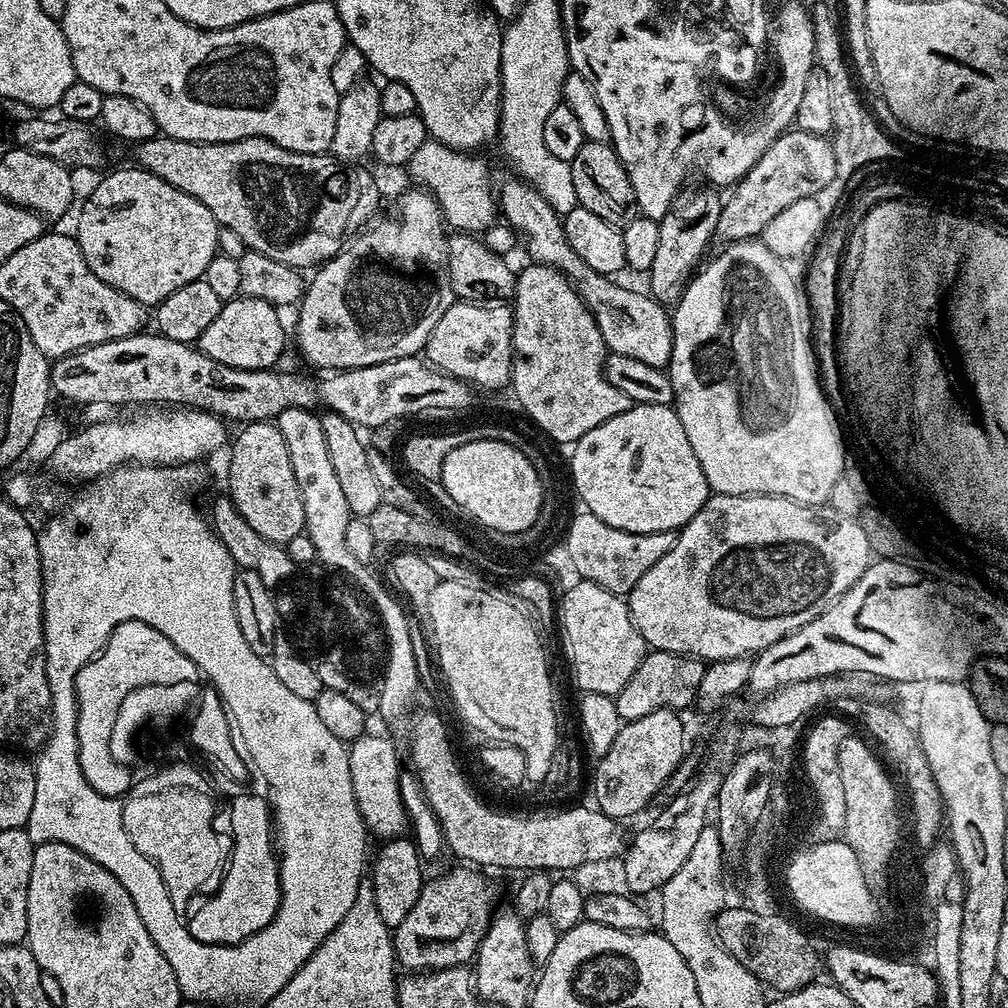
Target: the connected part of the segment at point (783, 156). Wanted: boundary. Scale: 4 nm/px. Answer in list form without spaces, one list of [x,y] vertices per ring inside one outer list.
[[[797,128],[781,132],[721,203],[715,239],[725,244],[759,237],[774,215],[793,202],[814,196],[835,176],[829,139]]]

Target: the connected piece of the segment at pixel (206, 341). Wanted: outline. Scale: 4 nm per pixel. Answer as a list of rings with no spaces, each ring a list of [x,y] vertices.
[[[240,296],[220,305],[218,318],[202,330],[198,341],[201,352],[222,366],[234,366],[238,370],[268,370],[280,360],[284,352],[284,324],[275,304],[258,298]]]

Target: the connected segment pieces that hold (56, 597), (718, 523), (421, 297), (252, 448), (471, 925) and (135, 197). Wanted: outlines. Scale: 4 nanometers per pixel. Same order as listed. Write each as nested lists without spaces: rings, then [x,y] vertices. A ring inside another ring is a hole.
[[[146,464],[113,468],[105,476],[91,481],[89,488],[92,489],[89,492],[84,492],[77,500],[70,501],[44,529],[42,527],[39,529],[36,541],[40,551],[42,578],[44,579],[44,669],[46,670],[46,682],[50,684],[52,734],[35,753],[37,756],[36,760],[34,759],[36,769],[34,810],[30,810],[26,831],[28,837],[32,839],[33,845],[46,842],[66,842],[66,846],[74,846],[74,850],[86,854],[86,858],[98,862],[98,866],[102,866],[102,870],[110,870],[110,874],[114,874],[114,878],[118,878],[118,882],[122,882],[123,889],[126,890],[126,894],[130,894],[130,899],[138,910],[138,918],[142,918],[142,926],[146,926],[150,938],[154,938],[154,946],[158,946],[158,950],[162,950],[162,958],[166,958],[166,962],[170,962],[170,970],[174,970],[174,978],[178,978],[180,995],[185,1001],[197,1000],[200,1004],[240,1004],[243,1000],[267,1002],[271,996],[278,994],[278,990],[282,990],[282,986],[286,986],[286,982],[290,978],[294,978],[294,974],[298,974],[300,967],[308,961],[310,954],[314,954],[314,950],[318,950],[318,946],[328,937],[330,930],[334,930],[334,926],[338,926],[338,922],[342,922],[342,918],[346,918],[346,910],[350,910],[350,906],[354,906],[356,895],[360,889],[360,881],[366,876],[364,847],[367,846],[369,837],[366,835],[358,806],[354,802],[352,783],[350,782],[348,748],[345,741],[330,734],[330,730],[326,730],[322,718],[318,718],[318,710],[313,701],[298,698],[298,694],[293,694],[289,688],[282,686],[282,682],[278,682],[278,674],[274,674],[271,663],[265,657],[254,654],[254,650],[250,650],[250,645],[246,643],[246,638],[242,638],[242,630],[238,630],[238,618],[234,614],[234,578],[238,571],[236,563],[234,558],[230,558],[230,550],[226,550],[226,546],[222,546],[222,542],[213,532],[211,523],[205,517],[203,520],[196,513],[195,506],[188,501],[188,491],[191,490],[192,484],[196,484],[200,480],[200,472],[196,468],[199,467],[149,466]],[[131,620],[146,622],[146,626],[154,626],[154,630],[166,634],[166,638],[170,638],[170,642],[174,642],[174,646],[178,646],[178,650],[182,650],[182,654],[186,654],[186,658],[190,658],[198,665],[201,677],[205,681],[208,679],[207,683],[216,689],[220,701],[224,703],[251,767],[255,771],[257,768],[261,778],[268,783],[269,793],[267,792],[267,795],[270,797],[271,814],[274,817],[274,843],[278,849],[279,859],[280,905],[273,920],[264,929],[258,930],[252,937],[246,938],[240,944],[207,945],[206,942],[198,942],[198,939],[188,933],[185,921],[183,919],[180,921],[176,917],[179,916],[178,910],[174,906],[174,902],[170,902],[170,894],[166,894],[166,882],[162,882],[162,874],[158,874],[154,862],[142,854],[138,854],[134,842],[130,842],[130,838],[122,826],[121,801],[115,796],[98,794],[98,790],[94,790],[94,786],[90,786],[90,782],[86,782],[86,778],[82,774],[82,768],[78,762],[76,675],[78,670],[82,670],[82,666],[86,666],[86,662],[93,660],[104,649],[108,635],[122,622]]]
[[[709,495],[704,508],[698,510],[698,514],[694,514],[694,518],[690,518],[690,522],[686,522],[684,527],[679,529],[676,545],[670,550],[670,554],[666,554],[666,558],[662,558],[655,566],[650,566],[650,570],[646,570],[642,578],[638,578],[638,582],[626,597],[628,613],[632,615],[634,626],[644,639],[645,645],[657,652],[674,652],[678,656],[705,662],[729,660],[739,656],[748,658],[763,652],[765,648],[774,646],[774,642],[806,626],[806,622],[814,622],[818,614],[825,612],[833,602],[842,598],[842,594],[846,594],[846,590],[850,590],[850,586],[854,586],[854,582],[858,582],[858,578],[862,578],[870,563],[866,534],[861,530],[859,523],[839,518],[823,520],[816,512],[819,511],[815,507],[796,504],[785,496]]]
[[[419,186],[409,187],[409,192],[404,192],[396,200],[397,216],[384,216],[381,220],[373,219],[363,230],[357,231],[340,249],[337,256],[325,260],[311,273],[307,281],[304,295],[298,301],[300,313],[296,316],[296,348],[304,355],[308,364],[324,370],[343,370],[345,368],[365,368],[378,366],[382,362],[390,362],[398,358],[415,356],[423,353],[424,344],[430,338],[430,330],[438,326],[438,318],[447,310],[450,303],[450,289],[448,287],[448,242],[446,239],[446,217],[440,210],[440,204],[431,196],[431,193]]]
[[[266,420],[243,425],[239,431],[228,460],[227,495],[255,533],[286,546],[290,538],[298,538],[304,532],[302,496],[298,482],[294,482],[294,468],[290,466],[290,454],[286,454],[286,442],[282,442],[282,434],[275,423]]]
[[[464,866],[456,867],[460,868],[446,873],[445,876],[436,876],[433,880],[431,877],[425,883],[424,889],[418,894],[418,902],[414,902],[414,906],[410,909],[410,914],[406,914],[406,918],[402,918],[402,922],[392,932],[392,949],[396,951],[397,965],[409,973],[467,965],[479,948],[488,925],[492,923],[493,915],[498,908],[495,886],[486,877],[479,876],[476,873],[479,871],[469,870]]]
[[[139,166],[131,167],[110,173],[89,194],[88,201],[80,208],[74,235],[82,250],[82,258],[86,258],[86,266],[90,266],[106,286],[114,286],[114,290],[134,298],[139,304],[155,306],[174,294],[178,286],[186,286],[186,282],[203,277],[206,266],[210,266],[210,258],[218,254],[220,225],[198,198],[170,186],[170,182]]]

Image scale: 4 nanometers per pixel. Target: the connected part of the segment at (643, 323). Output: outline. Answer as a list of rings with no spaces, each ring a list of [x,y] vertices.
[[[519,178],[511,179],[502,181],[500,190],[498,186],[498,208],[501,213],[504,211],[503,219],[508,227],[518,234],[523,243],[524,240],[528,243],[527,259],[537,264],[557,268],[558,271],[564,273],[565,278],[571,282],[572,289],[584,299],[584,305],[590,310],[590,314],[595,320],[596,331],[607,351],[635,358],[638,362],[644,362],[646,366],[664,368],[668,363],[668,355],[672,353],[672,322],[669,309],[665,305],[657,303],[651,295],[643,291],[640,293],[624,288],[614,283],[613,279],[590,270],[590,266],[586,266],[586,262],[582,262],[582,258],[578,258],[578,254],[574,254],[574,250],[566,242],[561,213],[555,212],[550,204],[542,198],[542,194],[532,188],[532,185]]]

